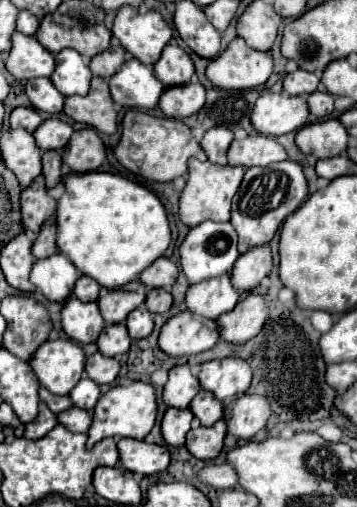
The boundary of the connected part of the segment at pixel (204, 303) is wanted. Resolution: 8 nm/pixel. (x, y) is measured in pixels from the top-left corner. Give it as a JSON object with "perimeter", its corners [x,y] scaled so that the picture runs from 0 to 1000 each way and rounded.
{"perimeter":[[[641,540],[608,544],[585,556],[529,564],[518,580],[518,604],[541,619],[608,631],[619,619],[647,615],[669,596],[669,576],[653,568]]]}

